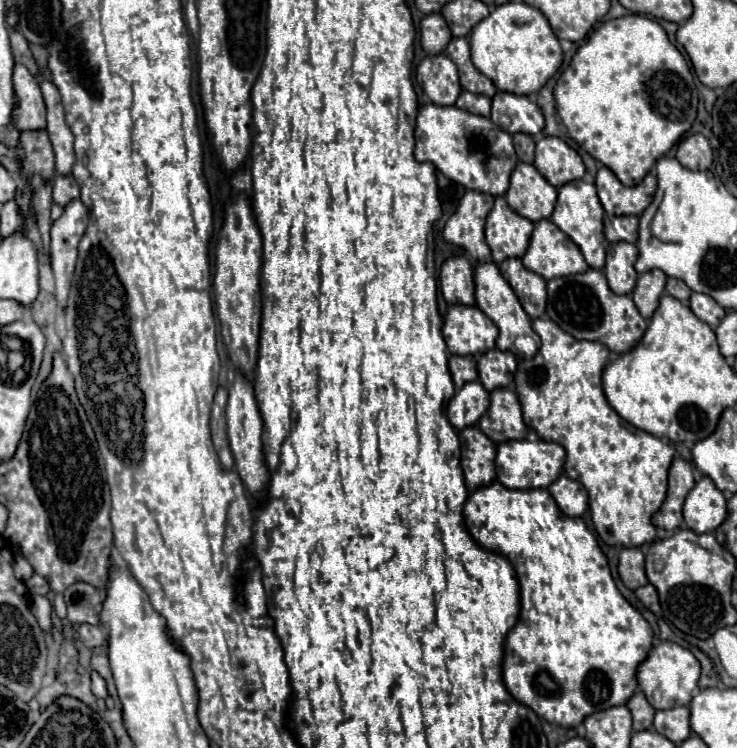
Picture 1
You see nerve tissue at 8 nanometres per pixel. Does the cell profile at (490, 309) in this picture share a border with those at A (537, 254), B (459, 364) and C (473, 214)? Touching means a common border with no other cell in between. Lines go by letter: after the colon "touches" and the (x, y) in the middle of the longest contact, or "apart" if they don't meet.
A: apart
B: apart
C: touches (482, 262)

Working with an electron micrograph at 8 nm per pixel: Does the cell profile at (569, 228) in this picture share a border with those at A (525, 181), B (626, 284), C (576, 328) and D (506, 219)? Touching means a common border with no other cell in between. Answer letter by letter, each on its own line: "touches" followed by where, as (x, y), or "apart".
A: touches (555, 202)
B: touches (605, 256)
C: touches (595, 268)
D: apart

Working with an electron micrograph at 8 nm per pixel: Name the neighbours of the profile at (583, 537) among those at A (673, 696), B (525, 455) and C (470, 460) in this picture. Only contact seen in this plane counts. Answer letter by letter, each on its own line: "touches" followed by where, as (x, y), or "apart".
A: touches (639, 664)
B: touches (518, 489)
C: touches (482, 486)

